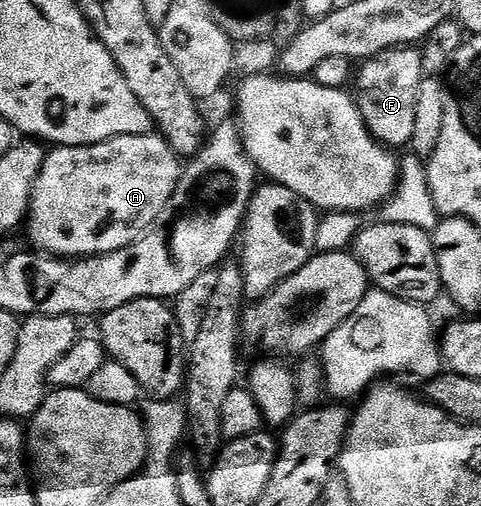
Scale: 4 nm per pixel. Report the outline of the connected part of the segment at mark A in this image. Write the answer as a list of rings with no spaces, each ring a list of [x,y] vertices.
[[[153,132],[145,133],[144,135],[120,135],[107,141],[101,141],[95,145],[60,145],[51,148],[40,167],[40,175],[36,175],[36,179],[34,180],[32,197],[30,199],[30,212],[24,222],[24,230],[26,229],[31,243],[34,244],[31,246],[37,252],[51,257],[77,259],[80,257],[95,257],[101,253],[120,251],[132,244],[133,241],[138,240],[147,229],[153,226],[154,222],[158,220],[158,216],[166,210],[166,204],[172,199],[172,195],[178,186],[179,176],[180,158],[178,154],[170,150],[170,145],[165,139],[160,135],[155,135]]]

